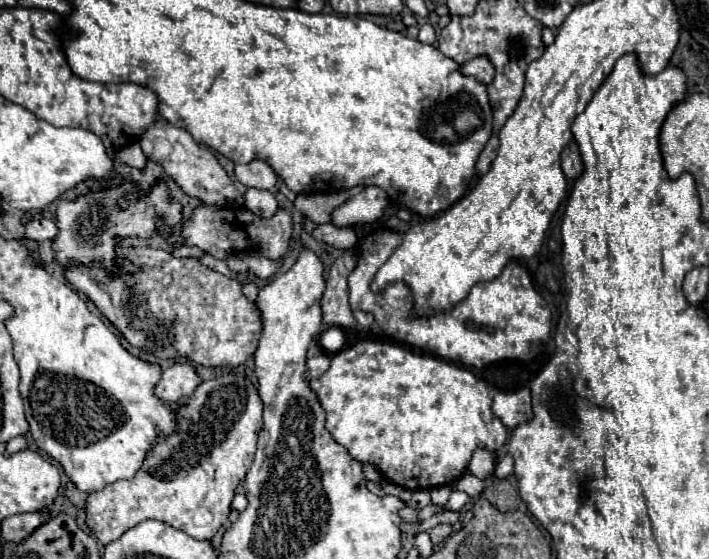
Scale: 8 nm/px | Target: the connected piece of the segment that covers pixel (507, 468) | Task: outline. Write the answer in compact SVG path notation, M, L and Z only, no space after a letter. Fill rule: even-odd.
M510 454L498 461L498 469L494 471L494 477L506 477L514 471L514 460Z

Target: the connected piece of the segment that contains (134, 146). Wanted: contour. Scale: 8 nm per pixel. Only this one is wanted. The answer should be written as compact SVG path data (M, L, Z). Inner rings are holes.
M136 141L128 143L126 147L122 147L116 155L118 155L118 159L120 159L122 163L126 163L126 165L130 165L130 167L134 167L134 169L140 169L140 171L146 167L146 161L148 161Z

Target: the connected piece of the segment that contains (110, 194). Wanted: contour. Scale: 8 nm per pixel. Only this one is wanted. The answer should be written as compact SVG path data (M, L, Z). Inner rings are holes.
M124 183L120 187L104 189L100 193L88 193L76 201L60 201L58 211L56 211L56 225L60 229L58 239L52 243L56 251L56 261L60 265L70 265L70 263L96 263L100 267L106 267L112 275L122 275L122 273L136 273L138 269L132 263L126 263L122 267L116 265L116 237L148 237L158 231L156 227L156 217L164 217L166 225L176 227L182 223L182 213L180 205L172 203L166 191L164 183L158 183L150 189L150 195L140 197L138 185L134 183Z

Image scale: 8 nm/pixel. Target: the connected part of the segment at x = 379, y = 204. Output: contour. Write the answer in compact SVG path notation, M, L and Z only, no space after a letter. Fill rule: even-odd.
M364 187L358 195L354 195L350 201L340 205L334 213L334 225L336 227L354 227L364 223L374 223L382 217L388 195L380 187Z

